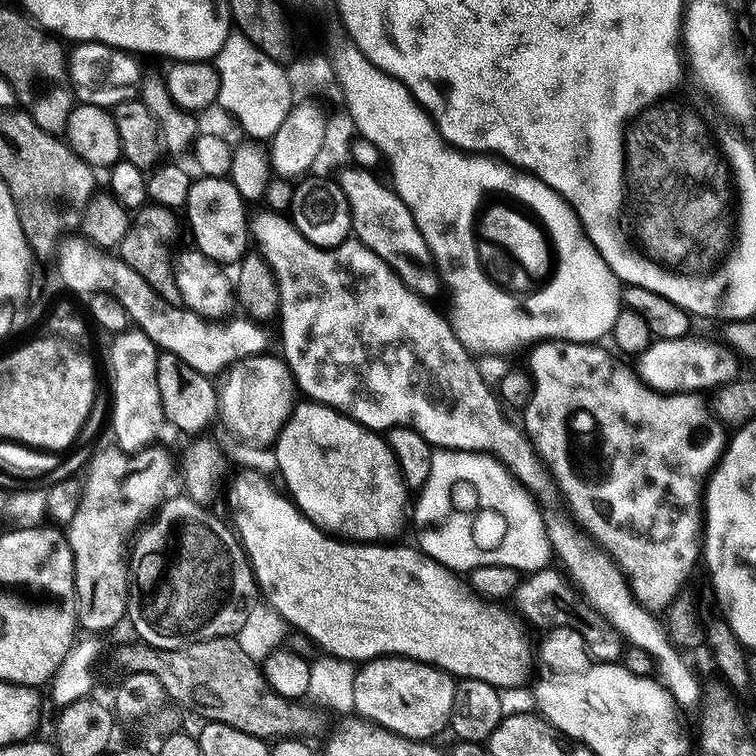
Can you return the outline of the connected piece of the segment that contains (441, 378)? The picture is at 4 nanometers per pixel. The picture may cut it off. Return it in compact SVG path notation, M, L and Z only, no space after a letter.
M271 210L255 213L254 223L250 228L250 236L254 241L264 261L268 263L274 275L276 275L276 284L280 288L280 310L278 321L280 320L280 336L284 342L284 353L282 359L287 364L289 371L295 380L295 387L305 392L309 401L325 404L334 410L338 410L343 416L349 416L351 420L356 420L364 428L371 428L373 432L381 434L387 433L391 428L409 427L413 428L426 442L431 444L433 449L443 450L452 448L456 452L485 452L487 456L492 456L500 461L505 468L511 472L513 478L523 488L528 489L541 505L547 506L558 492L554 487L552 473L549 472L547 465L540 459L536 448L528 441L528 434L519 423L516 424L507 416L505 405L502 403L499 395L490 385L484 381L484 376L480 373L480 368L475 364L473 353L468 351L468 347L456 336L455 327L447 324L434 309L431 308L429 301L420 296L414 290L410 290L402 282L402 278L390 265L382 262L374 250L370 250L362 241L355 238L349 238L340 244L337 248L317 248L306 238L302 238L300 231L292 225L291 219L287 215Z

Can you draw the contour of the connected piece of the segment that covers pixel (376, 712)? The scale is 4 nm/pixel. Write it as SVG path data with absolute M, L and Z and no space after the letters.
M379 656L359 665L354 678L354 712L357 717L376 724L379 728L405 736L411 740L431 741L440 731L449 727L448 719L454 706L454 690L457 681L449 672L444 672L432 664L420 660L410 660L407 656Z

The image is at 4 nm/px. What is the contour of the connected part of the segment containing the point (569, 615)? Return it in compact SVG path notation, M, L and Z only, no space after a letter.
M549 566L543 568L540 572L525 575L517 583L514 593L517 608L515 608L515 611L529 625L531 625L530 623L544 623L552 628L578 630L578 634L584 639L584 646L588 649L588 655L592 657L593 661L601 664L617 663L623 657L626 647L620 633L616 631L614 625L606 622L588 605L588 601L569 583L563 571L557 570L555 572L554 568Z

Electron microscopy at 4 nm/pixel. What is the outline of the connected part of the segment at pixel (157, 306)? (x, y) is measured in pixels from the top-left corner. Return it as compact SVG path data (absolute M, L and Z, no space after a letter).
M83 238L71 240L61 243L58 249L61 282L72 292L101 292L118 298L129 321L144 332L160 352L174 354L186 362L186 366L198 370L206 377L216 378L219 372L219 376L227 373L240 361L247 361L250 356L259 356L269 351L268 332L264 329L267 327L263 323L251 318L228 318L223 322L216 318L205 319L180 304L166 302L166 298L159 296L140 274L126 266L124 260L115 258Z

